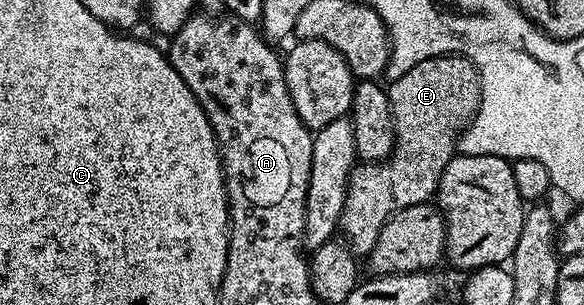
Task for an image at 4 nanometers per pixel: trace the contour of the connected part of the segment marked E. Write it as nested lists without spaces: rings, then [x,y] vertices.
[[[433,56],[424,62],[420,62],[416,66],[412,66],[412,70],[408,70],[408,74],[400,74],[400,78],[389,81],[388,91],[390,94],[390,105],[392,106],[392,118],[394,119],[394,129],[396,130],[396,142],[394,143],[394,152],[382,161],[381,164],[359,163],[354,171],[350,173],[350,181],[348,182],[348,190],[346,191],[346,201],[344,202],[344,210],[342,211],[342,223],[340,225],[341,235],[344,237],[345,243],[350,245],[350,248],[355,252],[355,255],[360,258],[369,257],[372,246],[376,246],[376,240],[380,238],[380,230],[388,222],[388,218],[394,212],[404,210],[413,204],[427,203],[437,193],[438,183],[444,174],[444,166],[448,166],[450,159],[456,155],[456,145],[459,135],[463,128],[474,119],[474,115],[478,113],[478,107],[482,101],[482,83],[478,77],[478,70],[475,68],[471,60],[465,56]]]

